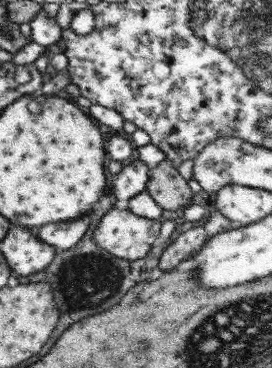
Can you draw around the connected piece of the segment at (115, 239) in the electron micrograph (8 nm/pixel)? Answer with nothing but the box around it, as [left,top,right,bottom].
[93,208,160,260]

